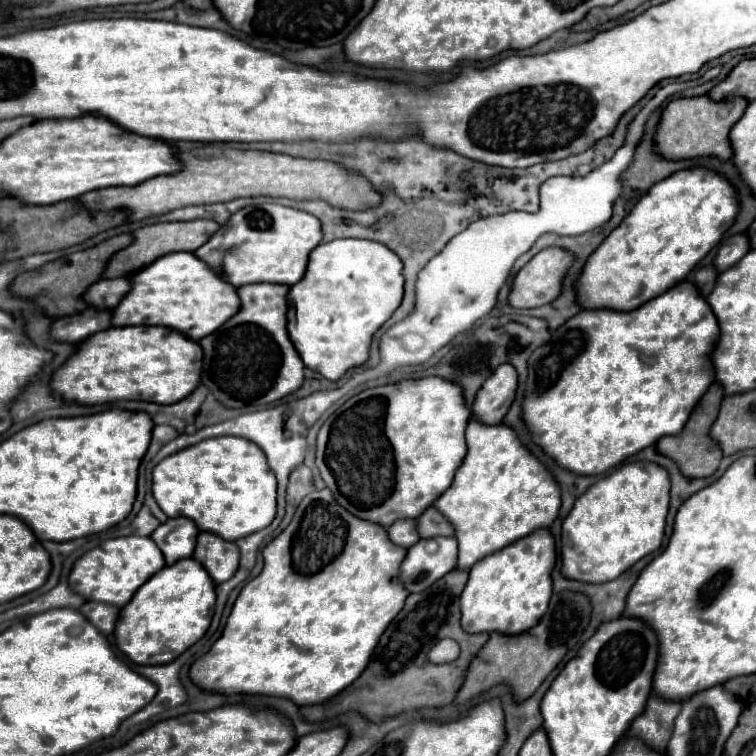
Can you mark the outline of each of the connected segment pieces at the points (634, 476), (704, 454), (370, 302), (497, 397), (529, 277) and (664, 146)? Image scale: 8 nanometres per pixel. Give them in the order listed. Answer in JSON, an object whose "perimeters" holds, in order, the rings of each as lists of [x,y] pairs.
{"perimeters":[[[[628,462],[592,484],[562,522],[562,572],[582,582],[608,582],[660,548],[670,502],[670,474],[654,462]]],[[[714,382],[708,392],[702,396],[702,400],[698,402],[698,406],[694,408],[694,412],[690,414],[690,420],[686,422],[684,430],[676,436],[664,436],[658,440],[656,448],[660,454],[672,458],[684,476],[690,476],[690,478],[704,478],[704,476],[710,476],[716,472],[720,460],[722,460],[722,450],[718,446],[716,440],[710,438],[710,426],[714,424],[714,420],[718,418],[718,410],[720,410],[720,402],[724,398],[724,388],[720,386],[720,382]]],[[[356,238],[318,244],[304,278],[286,296],[288,336],[306,368],[338,380],[348,368],[366,362],[372,334],[398,308],[402,286],[402,260],[384,244]]],[[[498,366],[494,374],[482,384],[482,390],[476,394],[476,402],[472,406],[474,418],[484,424],[498,424],[516,398],[518,388],[518,372],[514,366]]],[[[550,246],[550,248],[544,248],[540,250],[514,278],[514,286],[512,286],[512,292],[508,296],[508,302],[514,306],[514,308],[538,308],[538,306],[544,306],[544,304],[550,304],[552,300],[556,300],[562,292],[562,284],[564,284],[564,278],[570,270],[570,266],[576,262],[576,256],[570,252],[570,250],[564,250],[564,248],[558,248],[558,246]]],[[[696,96],[696,98],[678,98],[672,100],[660,120],[658,132],[654,136],[656,150],[668,160],[682,160],[682,158],[696,158],[696,156],[718,156],[720,160],[732,158],[732,144],[730,144],[730,130],[742,118],[748,108],[746,98],[722,100],[714,102],[710,96]]]]}

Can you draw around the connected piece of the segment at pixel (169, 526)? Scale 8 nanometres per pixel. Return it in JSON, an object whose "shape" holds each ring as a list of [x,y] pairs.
{"shape":[[[168,518],[160,524],[150,536],[156,546],[162,550],[166,564],[174,564],[182,558],[190,558],[194,554],[198,528],[190,518]]]}

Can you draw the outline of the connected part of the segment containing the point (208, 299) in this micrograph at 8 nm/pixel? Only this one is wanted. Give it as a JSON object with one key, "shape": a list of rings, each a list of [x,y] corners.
{"shape":[[[192,252],[166,254],[128,278],[132,288],[112,310],[112,326],[164,326],[200,340],[222,326],[240,308],[236,288],[220,280]]]}

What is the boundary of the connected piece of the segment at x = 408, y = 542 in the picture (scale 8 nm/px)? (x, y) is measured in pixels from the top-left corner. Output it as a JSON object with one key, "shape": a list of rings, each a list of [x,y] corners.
{"shape":[[[402,520],[402,522],[394,522],[390,528],[388,528],[388,536],[394,544],[398,546],[404,546],[404,548],[410,548],[414,546],[414,542],[418,542],[418,530],[416,530],[416,520]]]}

